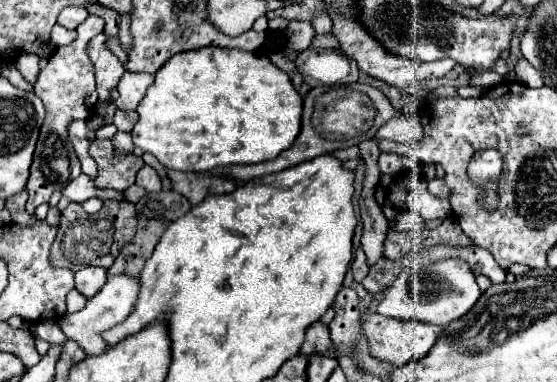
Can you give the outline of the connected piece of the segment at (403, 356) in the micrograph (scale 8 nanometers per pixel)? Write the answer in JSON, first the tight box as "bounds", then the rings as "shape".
{"bounds":[364,314,444,366],"shape":[[[372,314],[364,322],[364,332],[370,344],[370,352],[374,358],[380,358],[382,362],[392,362],[396,366],[408,364],[412,360],[424,358],[432,346],[438,342],[438,338],[444,334],[444,326],[428,324],[428,322],[416,322],[416,320],[400,320],[400,318],[388,318],[382,314]]]}

